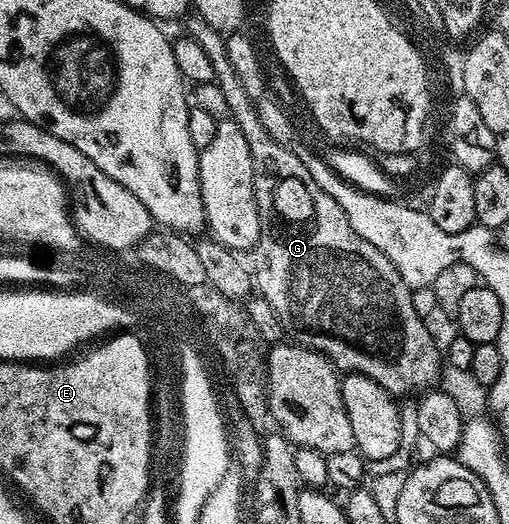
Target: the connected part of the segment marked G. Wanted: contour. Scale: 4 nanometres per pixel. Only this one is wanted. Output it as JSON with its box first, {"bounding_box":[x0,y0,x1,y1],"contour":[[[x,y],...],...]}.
{"bounding_box":[186,18,442,398],"contour":[[[192,18],[188,28],[186,28],[186,32],[187,35],[194,38],[194,42],[198,42],[198,46],[202,46],[202,50],[206,50],[207,56],[210,57],[210,62],[214,66],[214,74],[216,75],[214,82],[218,86],[218,90],[222,90],[222,94],[226,97],[228,115],[238,126],[238,130],[242,130],[242,135],[246,137],[246,142],[250,146],[250,170],[254,170],[254,198],[256,199],[258,214],[260,215],[260,237],[254,249],[254,255],[256,255],[254,284],[258,289],[259,295],[264,296],[266,302],[270,302],[270,306],[274,306],[274,314],[278,314],[281,329],[287,335],[289,332],[292,335],[289,337],[295,343],[301,344],[304,348],[313,348],[315,352],[321,352],[341,373],[351,374],[357,372],[366,378],[374,378],[374,382],[378,382],[378,386],[382,386],[382,390],[386,390],[394,398],[408,396],[411,392],[423,394],[429,391],[435,385],[432,383],[440,376],[442,348],[441,345],[440,348],[436,345],[436,340],[432,337],[431,330],[426,326],[428,325],[426,320],[419,316],[418,311],[414,310],[414,302],[412,301],[413,289],[402,278],[402,274],[398,274],[394,262],[390,262],[390,258],[386,258],[386,254],[382,254],[382,250],[378,250],[378,246],[370,246],[370,242],[366,242],[366,238],[362,238],[362,234],[358,234],[358,230],[354,230],[354,226],[350,226],[350,218],[346,218],[346,210],[342,210],[342,206],[338,206],[338,202],[334,202],[334,198],[330,198],[330,194],[326,194],[326,190],[322,190],[322,186],[318,186],[318,182],[314,182],[314,177],[310,175],[310,170],[306,170],[306,166],[302,166],[296,151],[287,144],[274,142],[274,138],[270,138],[270,134],[266,134],[266,126],[262,126],[262,122],[258,118],[256,101],[250,98],[250,94],[246,94],[246,90],[242,87],[242,82],[238,79],[238,74],[234,74],[234,66],[230,66],[230,56],[226,54],[225,33],[214,30],[214,26],[210,26],[205,20],[199,18]]]}

